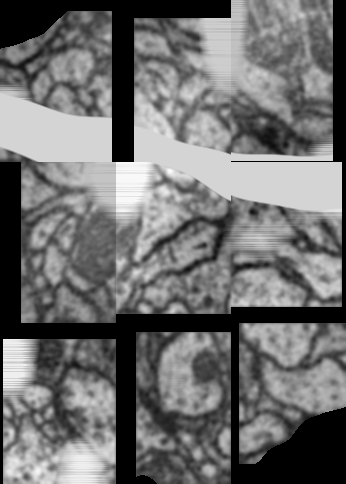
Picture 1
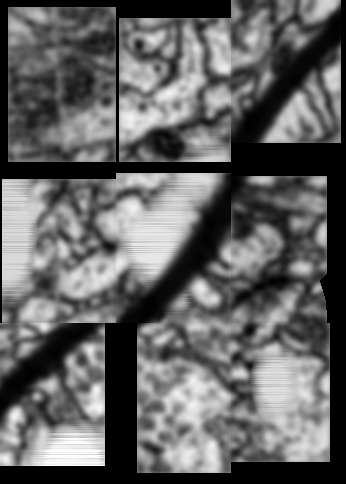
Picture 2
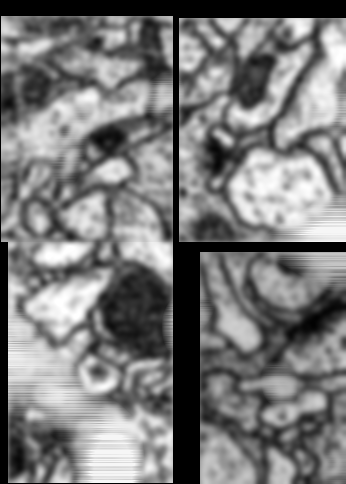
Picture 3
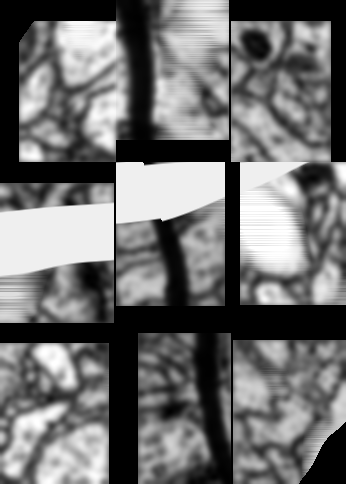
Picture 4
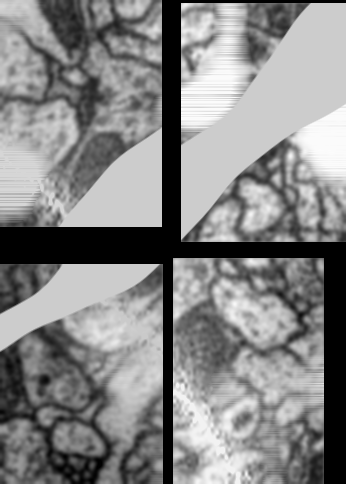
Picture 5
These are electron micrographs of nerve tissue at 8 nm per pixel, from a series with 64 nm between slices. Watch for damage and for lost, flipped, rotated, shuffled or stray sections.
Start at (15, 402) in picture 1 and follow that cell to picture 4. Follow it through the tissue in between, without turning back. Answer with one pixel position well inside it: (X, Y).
(44, 385)

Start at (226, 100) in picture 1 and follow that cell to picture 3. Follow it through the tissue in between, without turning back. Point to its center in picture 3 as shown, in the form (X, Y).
(46, 194)

